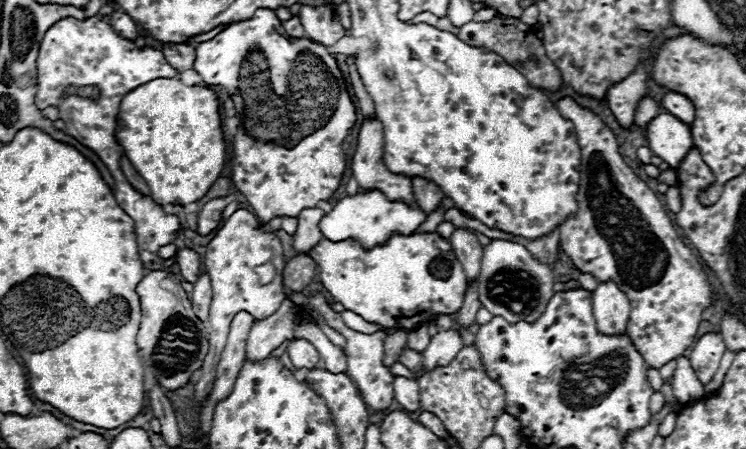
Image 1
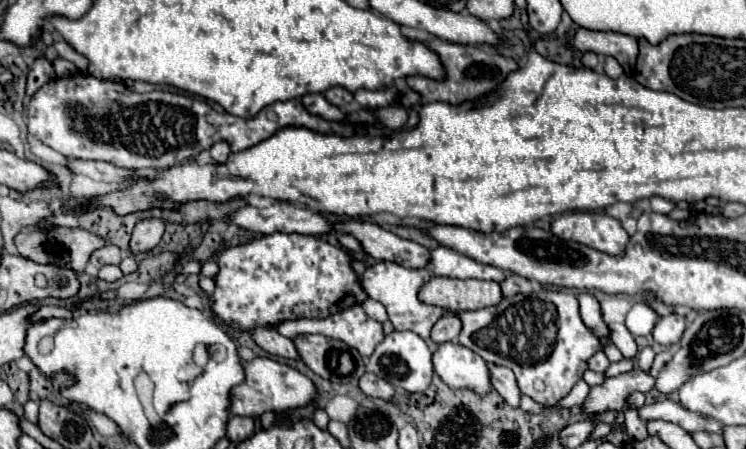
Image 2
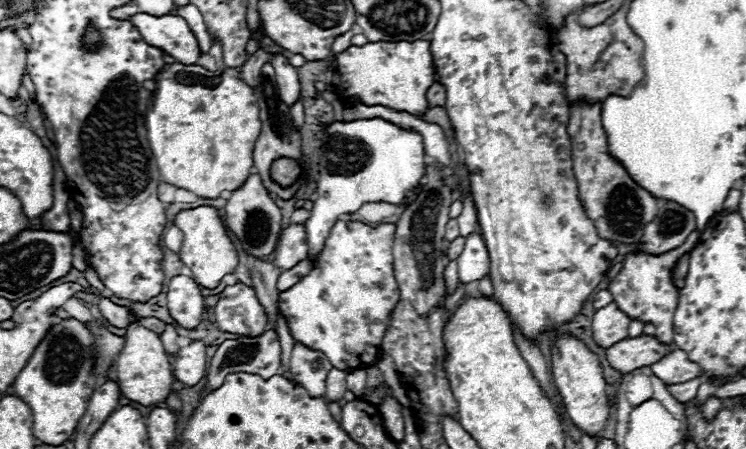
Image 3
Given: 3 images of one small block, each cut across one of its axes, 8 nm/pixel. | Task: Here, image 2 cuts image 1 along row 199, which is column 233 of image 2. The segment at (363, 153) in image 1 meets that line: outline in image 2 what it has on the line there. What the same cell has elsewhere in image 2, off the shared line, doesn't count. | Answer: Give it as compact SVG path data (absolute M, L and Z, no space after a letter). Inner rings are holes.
M256 356L254 360L244 364L244 382L230 392L230 412L238 416L260 416L268 410L288 410L288 408L298 408L308 404L316 396L314 384L300 374L298 370L290 368L288 364L280 364L272 358L260 358Z

